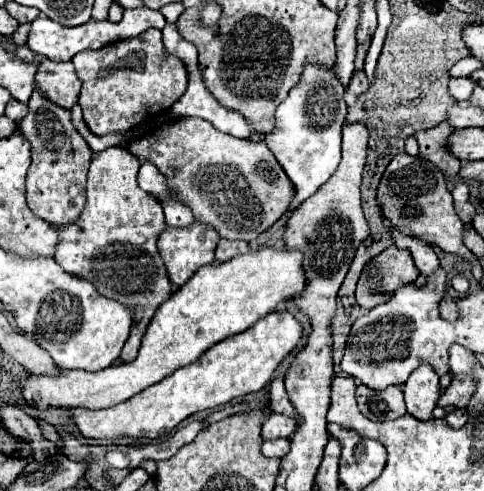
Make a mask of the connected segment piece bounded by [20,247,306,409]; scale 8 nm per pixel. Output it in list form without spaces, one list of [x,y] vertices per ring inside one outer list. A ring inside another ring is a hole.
[[[262,247],[238,255],[220,265],[200,267],[198,273],[164,301],[152,317],[142,339],[138,357],[130,363],[110,365],[104,371],[68,371],[58,377],[28,375],[20,379],[22,399],[38,409],[106,409],[128,401],[136,393],[172,375],[176,369],[194,363],[206,349],[230,335],[238,335],[266,317],[276,305],[300,293],[306,285],[302,253],[290,249]]]

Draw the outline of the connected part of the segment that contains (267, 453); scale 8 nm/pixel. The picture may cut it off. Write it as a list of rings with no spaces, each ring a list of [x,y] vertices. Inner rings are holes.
[[[270,439],[270,441],[262,441],[260,445],[260,453],[264,453],[264,457],[278,457],[282,459],[290,449],[290,441],[288,439]]]

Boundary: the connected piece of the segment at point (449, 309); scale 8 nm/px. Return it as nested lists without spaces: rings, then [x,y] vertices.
[[[448,295],[442,303],[440,303],[440,313],[446,321],[458,321],[458,313],[456,313],[456,303],[454,299]]]

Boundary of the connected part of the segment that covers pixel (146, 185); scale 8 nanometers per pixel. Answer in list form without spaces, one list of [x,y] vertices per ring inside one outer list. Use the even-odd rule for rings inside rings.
[[[144,163],[140,167],[138,183],[144,191],[150,191],[154,197],[166,197],[168,195],[168,183],[166,183],[164,175],[152,163]]]

